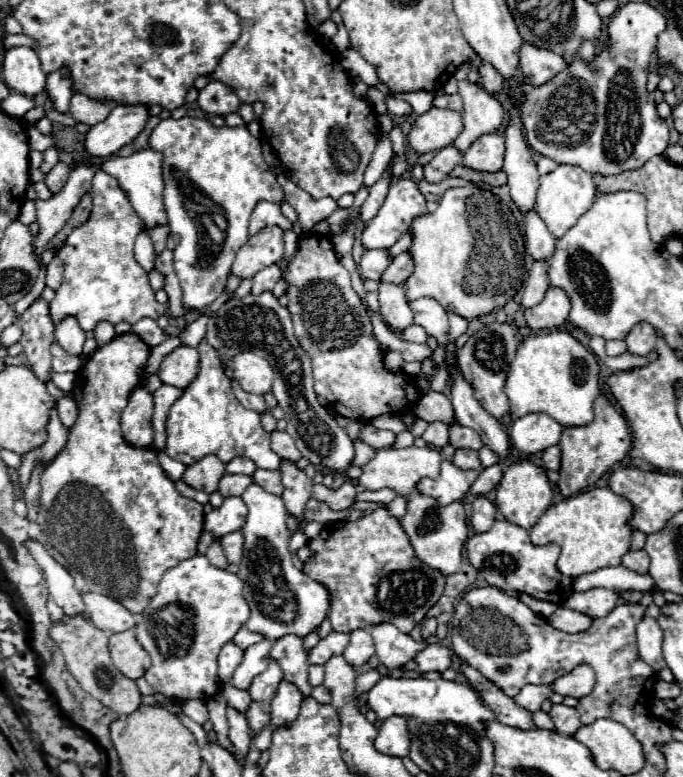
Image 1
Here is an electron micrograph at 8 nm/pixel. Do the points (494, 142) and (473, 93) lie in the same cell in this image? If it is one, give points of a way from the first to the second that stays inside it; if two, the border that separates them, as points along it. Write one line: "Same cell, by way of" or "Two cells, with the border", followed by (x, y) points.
Two cells, with the border (462, 152), (467, 151), (479, 137), (499, 130)

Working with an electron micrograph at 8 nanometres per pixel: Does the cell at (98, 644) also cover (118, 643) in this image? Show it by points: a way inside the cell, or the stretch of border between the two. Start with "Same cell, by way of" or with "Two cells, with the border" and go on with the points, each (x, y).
Two cells, with the border (110, 634), (109, 651), (115, 667), (125, 677), (136, 682)

